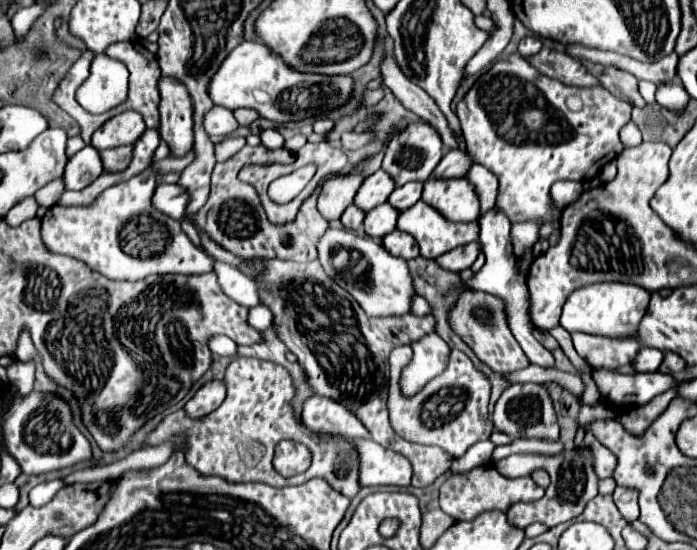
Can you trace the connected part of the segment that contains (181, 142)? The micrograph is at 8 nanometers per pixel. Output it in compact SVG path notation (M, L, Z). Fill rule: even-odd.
M162 76L158 82L160 88L160 136L168 142L174 156L184 156L194 146L194 102L188 88L170 76Z

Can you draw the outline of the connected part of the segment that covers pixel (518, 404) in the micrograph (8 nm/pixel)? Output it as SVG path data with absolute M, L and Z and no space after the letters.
M518 382L508 386L494 406L492 422L500 432L510 434L512 438L538 438L538 440L550 440L550 442L558 440L558 424L554 418L554 408L546 388L540 384Z

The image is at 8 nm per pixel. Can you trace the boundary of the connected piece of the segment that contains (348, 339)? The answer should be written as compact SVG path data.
M262 258L262 264L264 270L254 276L262 304L272 310L276 336L298 358L314 394L344 404L370 430L374 442L406 456L414 468L414 488L426 488L448 472L454 456L440 446L406 442L392 428L388 418L388 354L396 346L412 344L430 334L436 326L434 316L420 318L406 314L406 318L366 318L358 302L324 272L320 260L298 264L292 260Z

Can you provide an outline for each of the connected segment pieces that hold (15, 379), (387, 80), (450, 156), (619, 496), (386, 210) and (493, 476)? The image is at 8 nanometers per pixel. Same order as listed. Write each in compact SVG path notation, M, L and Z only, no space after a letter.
M14 360L6 370L8 370L10 384L14 384L20 394L28 394L32 390L34 372L36 372L36 362L34 360L30 360L30 362Z
M390 52L384 54L384 60L380 64L380 72L382 72L384 84L402 102L402 106L412 110L416 116L424 118L428 124L432 124L438 130L438 134L442 136L442 142L444 142L446 148L456 148L454 134L446 126L446 118L438 110L436 102L420 86L416 86L410 78L404 76L404 72L398 68L398 64L396 64L396 60Z
M450 150L442 158L442 162L434 168L434 174L430 178L446 178L446 180L450 180L450 178L462 178L472 162L474 162L472 156L468 156L466 152Z
M617 486L612 497L620 514L626 520L636 520L638 518L638 496L636 489L620 488Z
M380 204L378 208L366 212L364 230L370 238L384 238L396 228L396 218L398 210L394 210L390 204Z
M476 466L464 474L452 474L440 488L440 508L454 520L474 520L480 512L502 510L506 512L510 504L532 502L544 496L544 490L530 478L506 478L494 466Z

